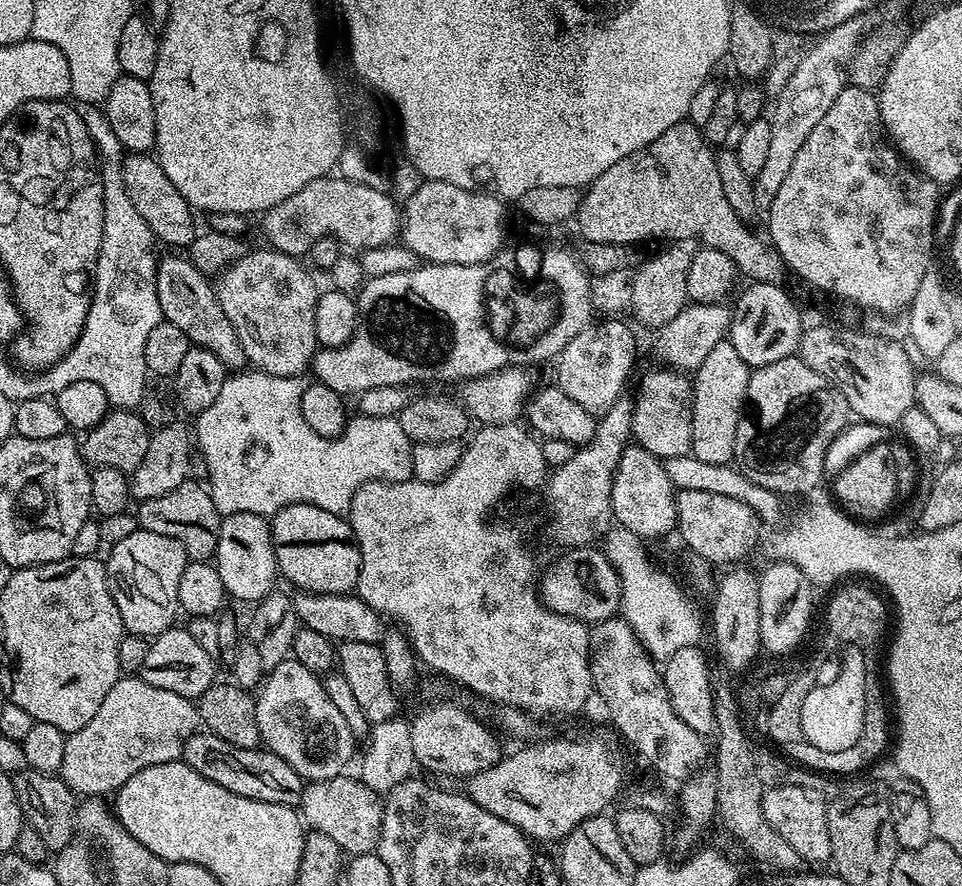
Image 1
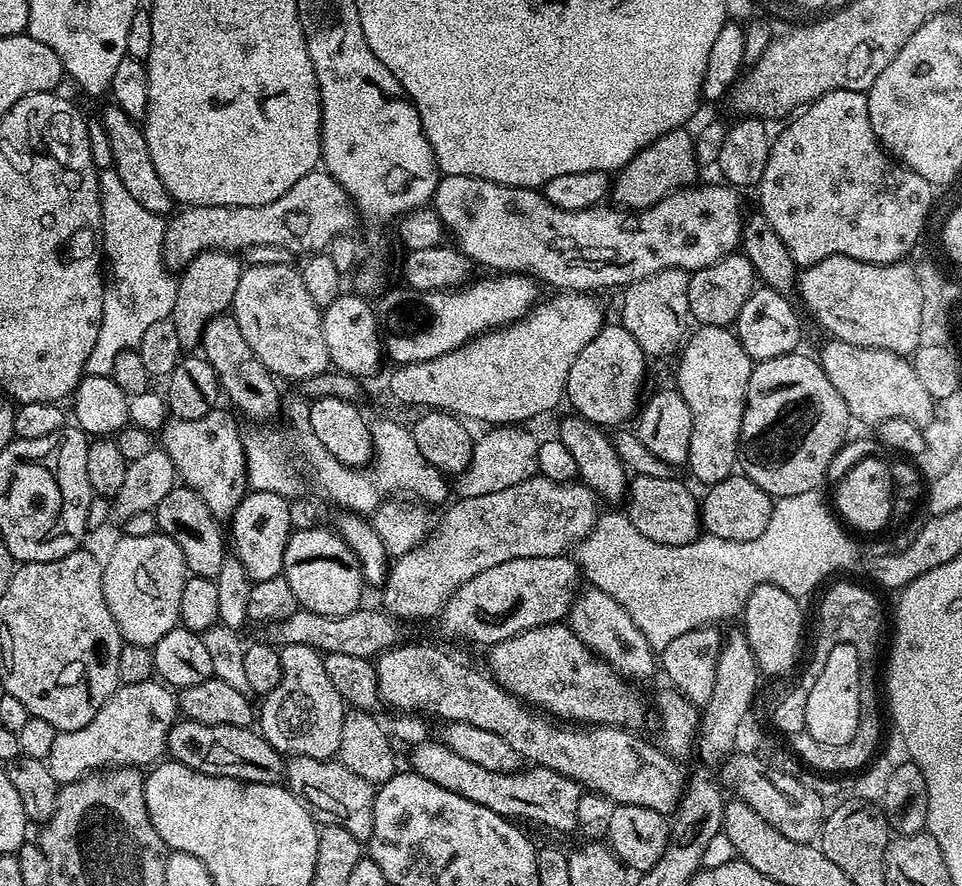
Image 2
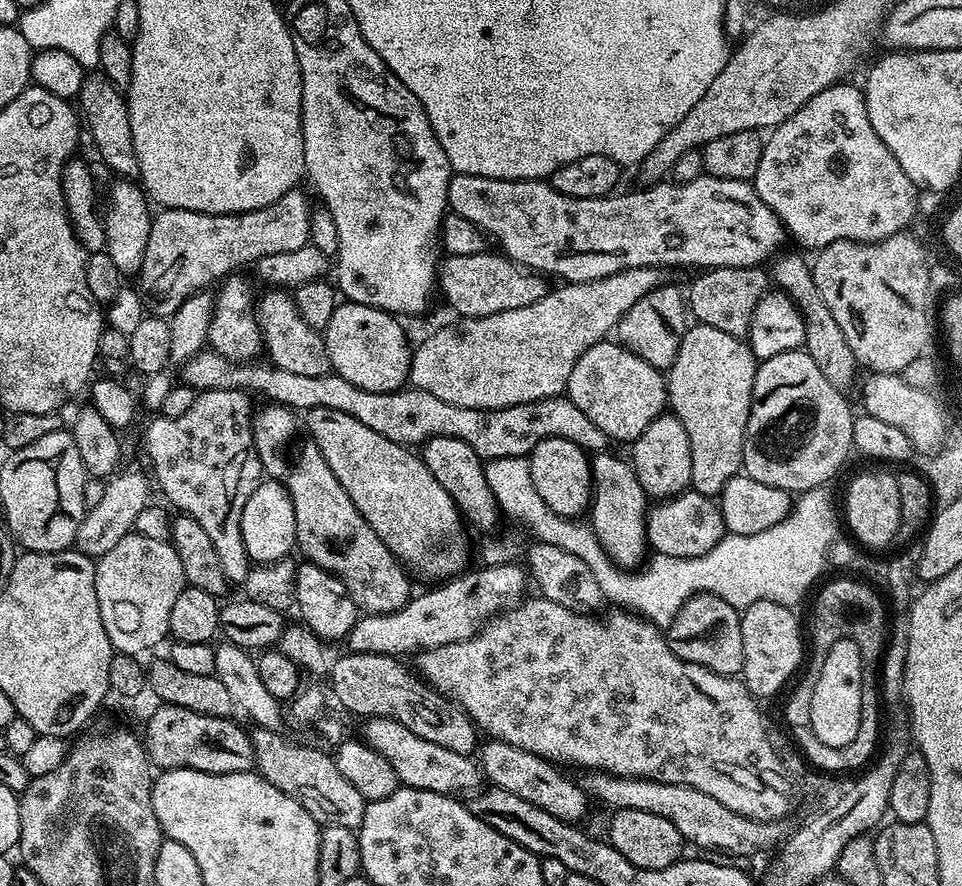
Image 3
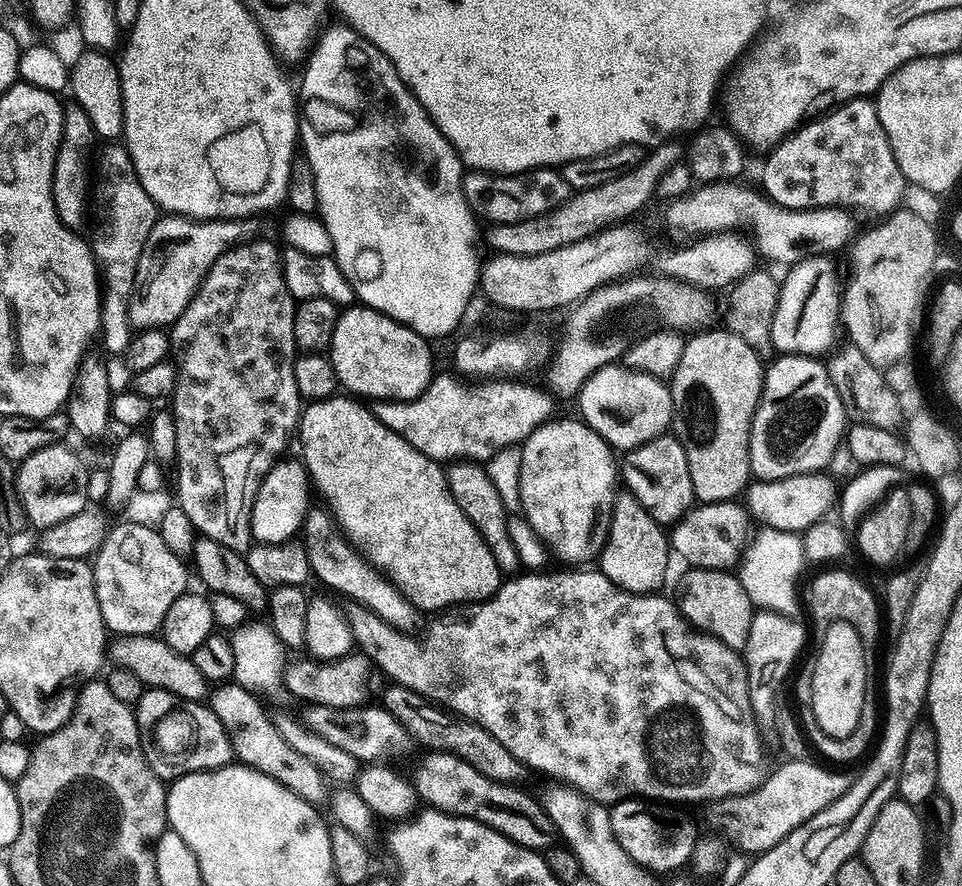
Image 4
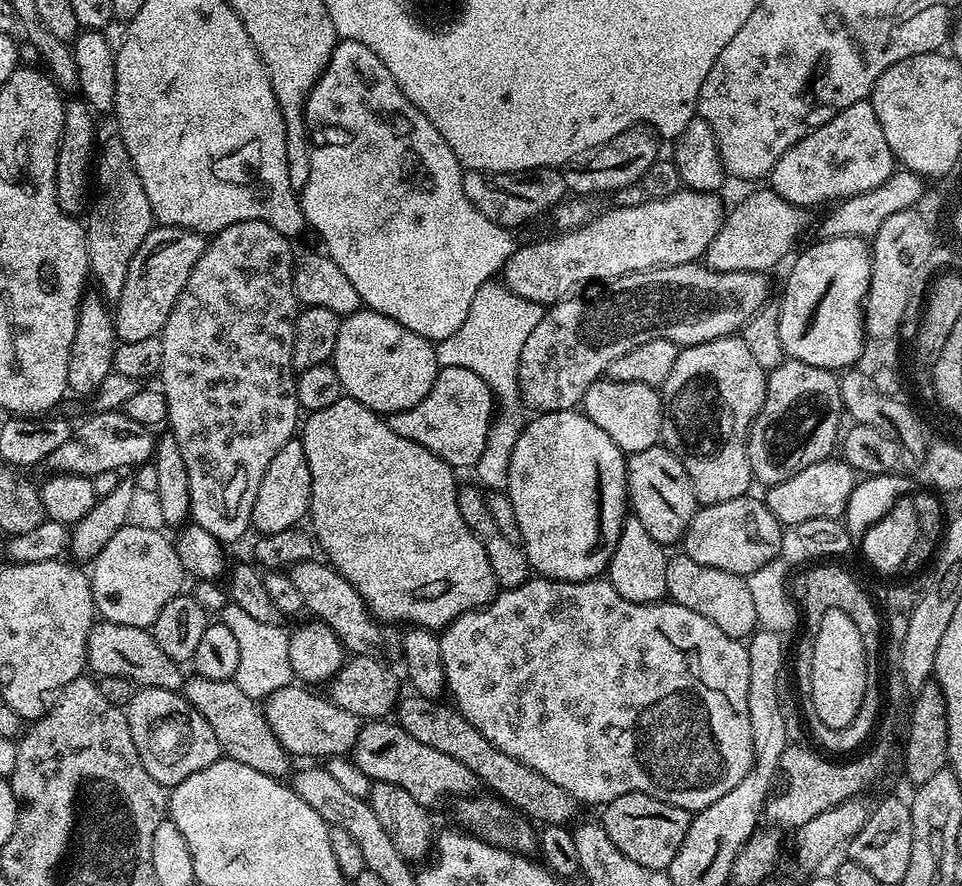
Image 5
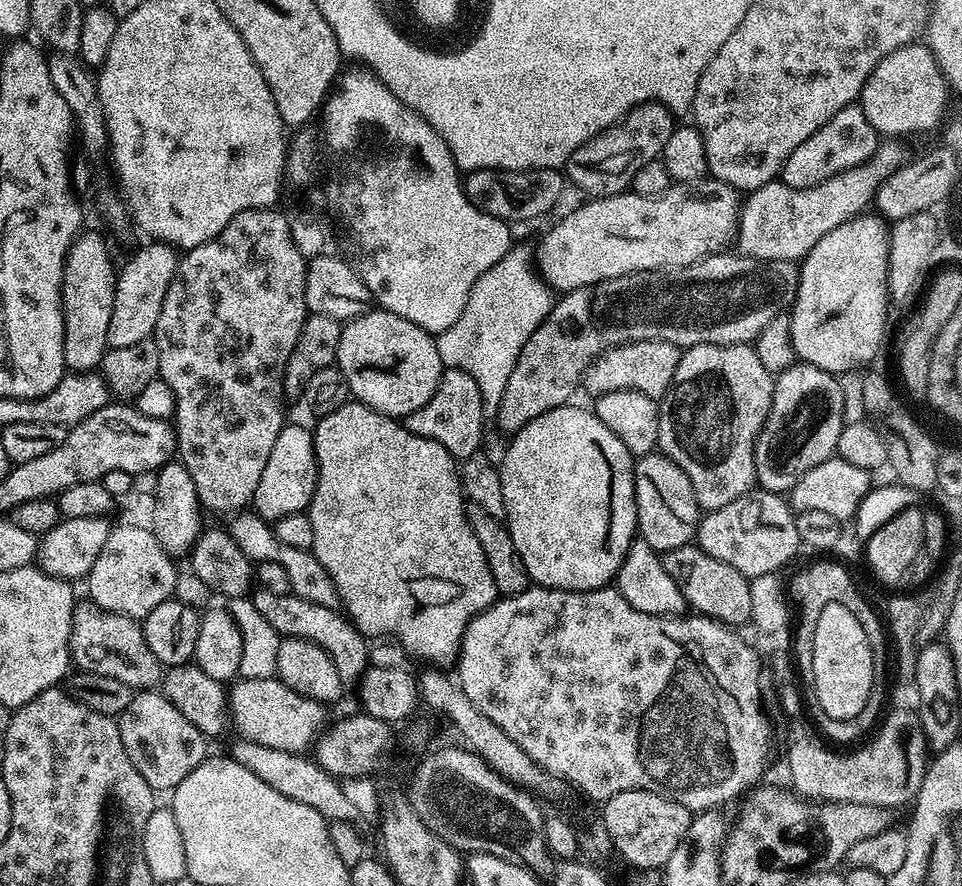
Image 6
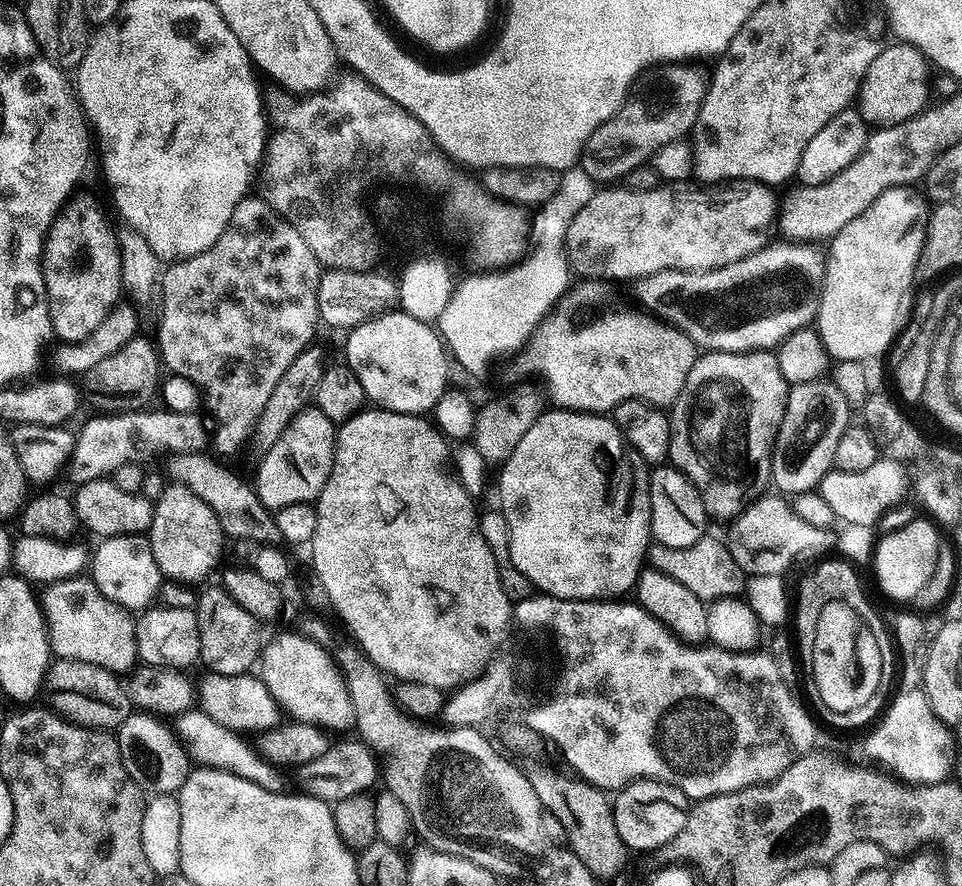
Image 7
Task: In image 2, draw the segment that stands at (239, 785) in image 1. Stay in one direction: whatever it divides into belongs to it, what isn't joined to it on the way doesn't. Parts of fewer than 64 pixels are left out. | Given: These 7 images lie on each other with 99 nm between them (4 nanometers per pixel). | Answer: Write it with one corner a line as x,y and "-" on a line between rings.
180,718
172,725
166,752
182,766
207,776
229,776
251,784
279,784
286,776
285,757
251,727
206,726

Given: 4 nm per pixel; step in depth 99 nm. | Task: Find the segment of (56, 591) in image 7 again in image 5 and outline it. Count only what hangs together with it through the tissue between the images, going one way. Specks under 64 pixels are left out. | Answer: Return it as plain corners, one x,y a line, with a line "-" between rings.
101,619
93,623
92,632
88,636
89,669
97,672
97,677
113,676
126,678
136,688
161,688
171,692
180,692
184,687
186,672
174,658
169,658
152,637
151,631
138,626
122,626
118,622

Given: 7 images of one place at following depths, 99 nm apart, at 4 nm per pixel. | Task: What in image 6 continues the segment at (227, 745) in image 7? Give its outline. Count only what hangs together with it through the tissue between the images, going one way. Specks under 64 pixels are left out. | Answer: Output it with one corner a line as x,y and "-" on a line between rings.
236,738
230,751
230,759
246,766
250,774
262,778
266,786
278,790
286,798
294,802
302,802
302,806
310,806
310,810
318,810
325,820
331,822
334,820
357,819
356,811
350,798
346,798
346,790
343,783
337,777
332,776
322,766
318,766
315,759
298,752
287,752
286,750
274,750
271,746
258,746
258,742
250,742
243,738

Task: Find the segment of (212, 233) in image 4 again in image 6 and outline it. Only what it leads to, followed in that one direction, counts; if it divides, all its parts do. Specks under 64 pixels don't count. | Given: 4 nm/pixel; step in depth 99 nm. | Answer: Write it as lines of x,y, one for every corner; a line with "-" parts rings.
144,242
140,249
119,269
114,294
114,314
110,314
108,331
109,348
134,346
134,342
149,339
155,333
158,314
162,314
162,302
178,263
177,249
171,244

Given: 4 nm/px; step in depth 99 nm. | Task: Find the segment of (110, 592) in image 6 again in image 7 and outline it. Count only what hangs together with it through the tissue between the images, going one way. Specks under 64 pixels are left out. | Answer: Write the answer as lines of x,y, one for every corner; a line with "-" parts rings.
117,534
103,537
100,544
90,552
90,579
96,584
98,590
110,602
118,602
118,606
129,610
143,610
153,603
160,595
162,577
158,562
154,562
152,548
148,544
148,537
144,534

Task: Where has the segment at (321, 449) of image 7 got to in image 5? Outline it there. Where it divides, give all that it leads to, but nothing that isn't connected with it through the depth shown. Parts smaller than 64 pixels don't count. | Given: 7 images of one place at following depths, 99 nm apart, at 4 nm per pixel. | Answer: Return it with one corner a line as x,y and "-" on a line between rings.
292,439
274,454
270,466
266,466
266,474
262,478
262,486
258,486
258,494
254,498
251,527
260,534
269,536
278,534
278,530
295,528
300,519
307,517
312,503
312,479
310,478
310,462
306,462
306,450
299,439

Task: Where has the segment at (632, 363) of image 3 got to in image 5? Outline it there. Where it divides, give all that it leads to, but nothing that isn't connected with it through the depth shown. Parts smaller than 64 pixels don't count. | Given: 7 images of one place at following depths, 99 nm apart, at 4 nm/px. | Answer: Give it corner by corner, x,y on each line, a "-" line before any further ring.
611,378
595,380
586,390
582,411
590,418
590,422
594,422
594,426
598,426
598,430
606,430
606,434
610,434
610,438
626,454
650,450
650,446
661,443
664,402
661,393
653,385

